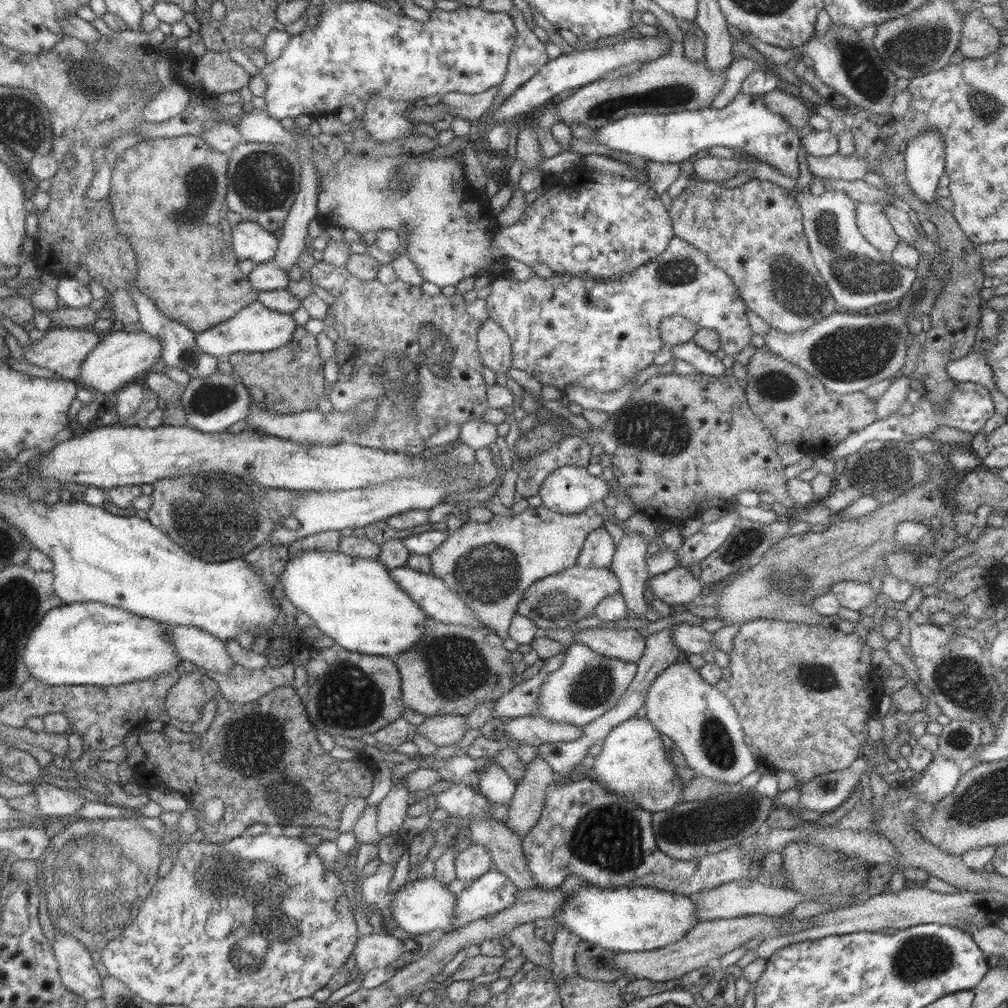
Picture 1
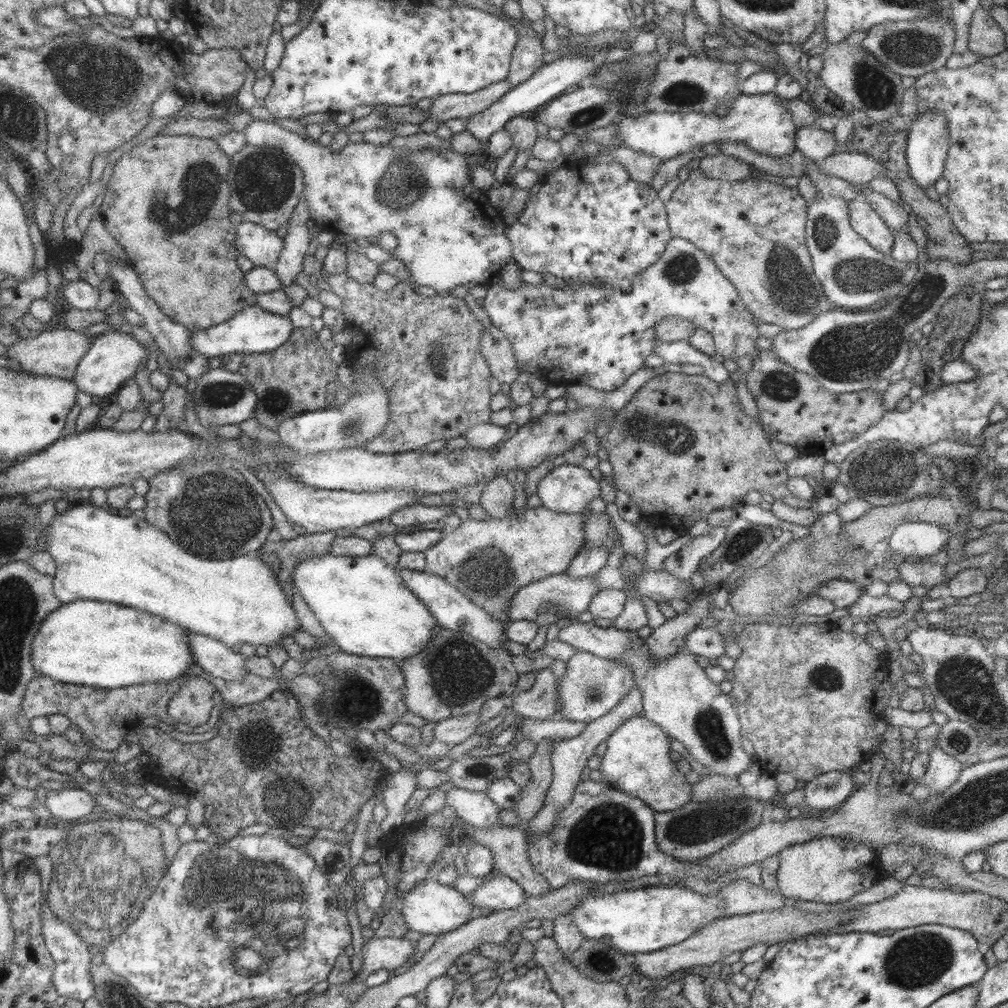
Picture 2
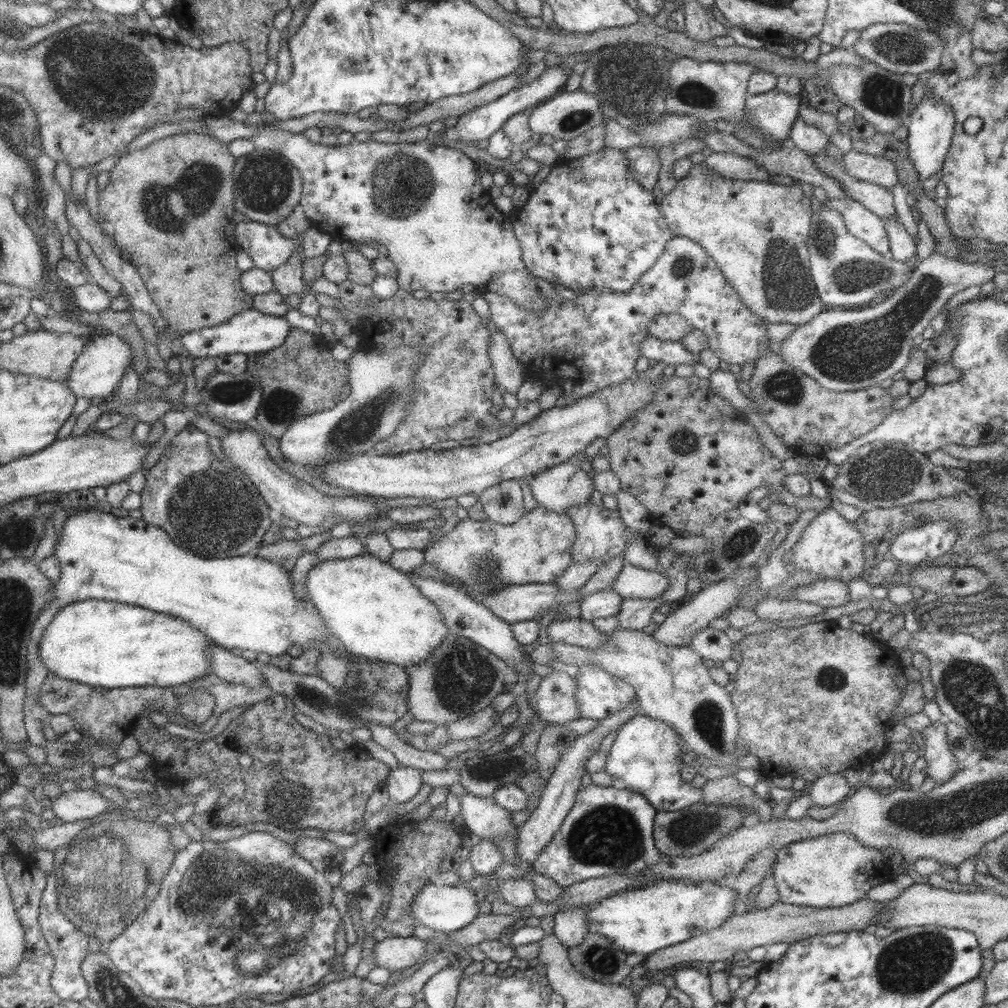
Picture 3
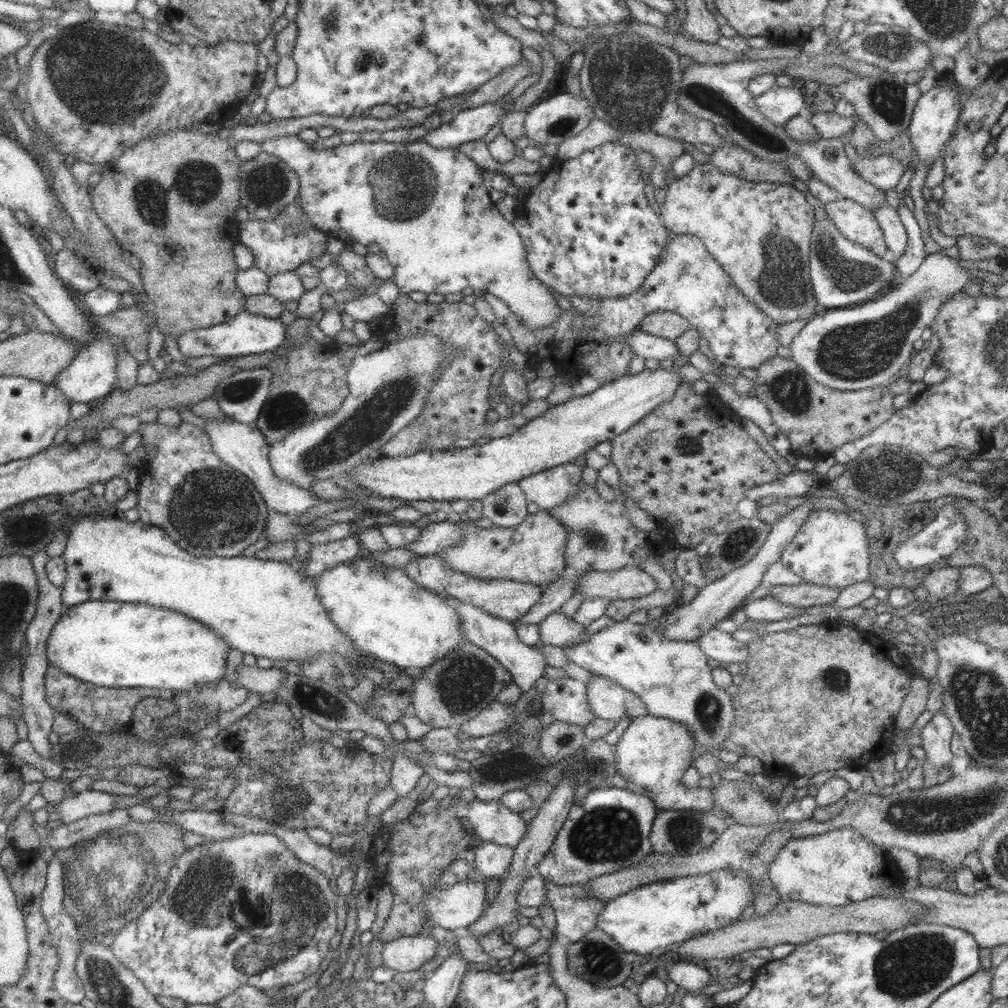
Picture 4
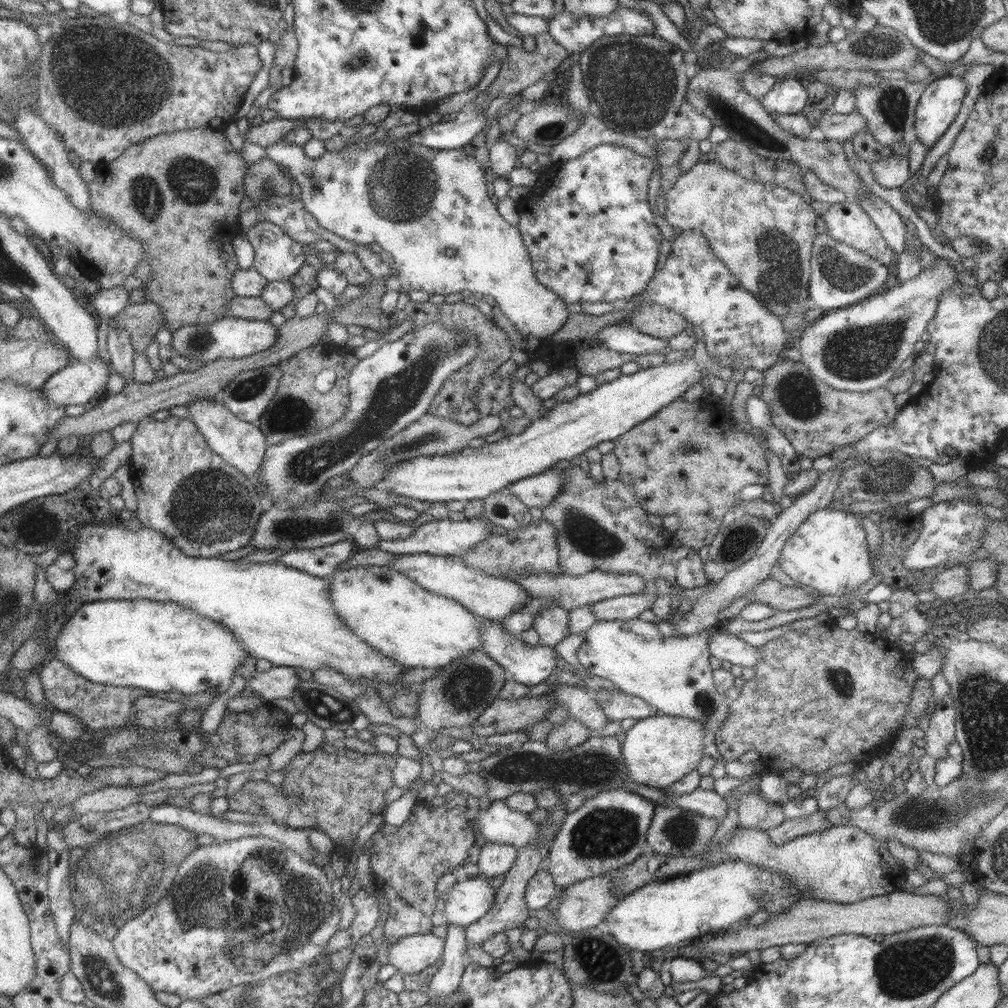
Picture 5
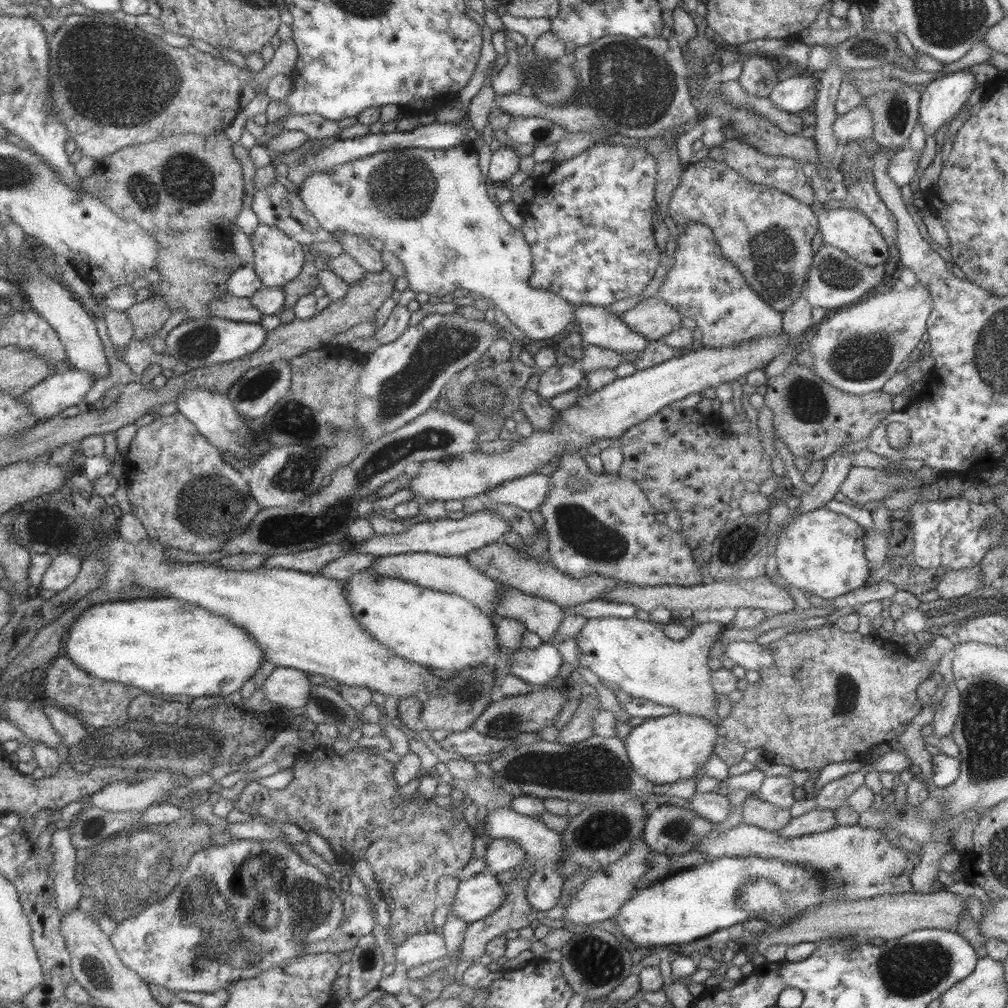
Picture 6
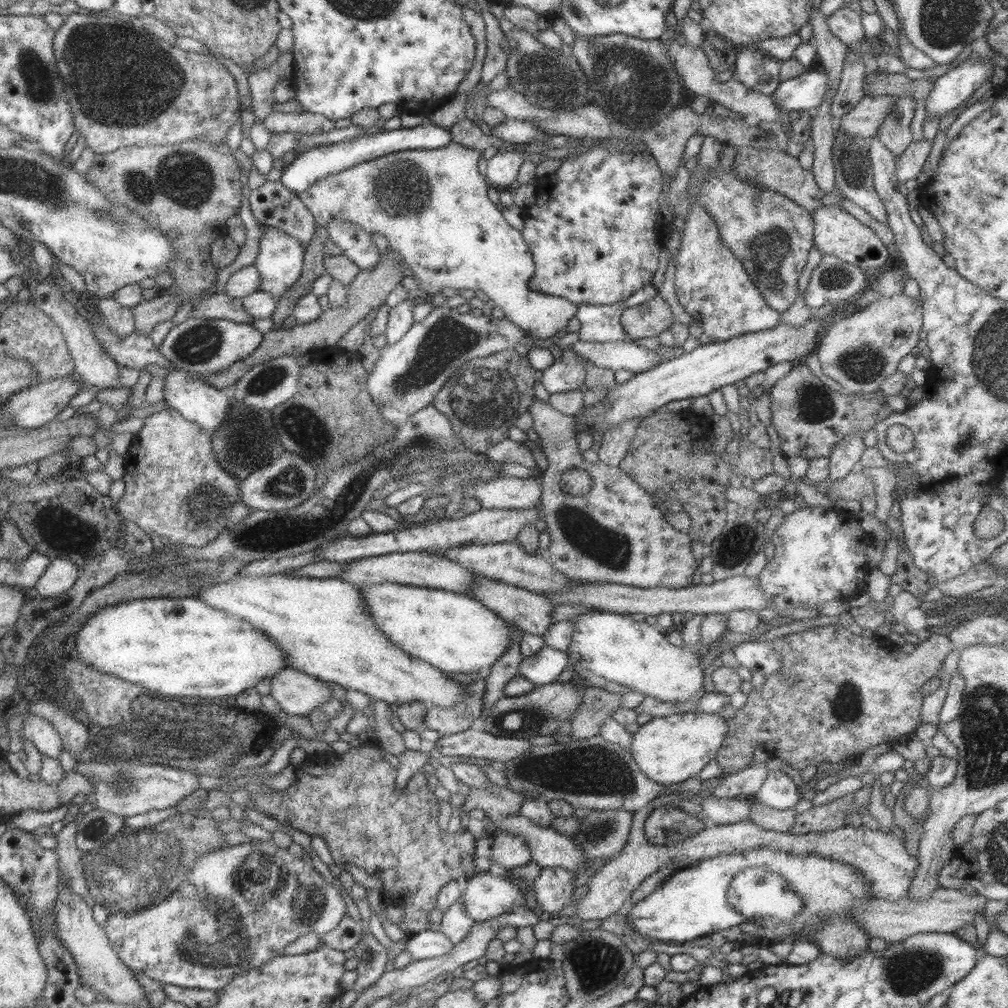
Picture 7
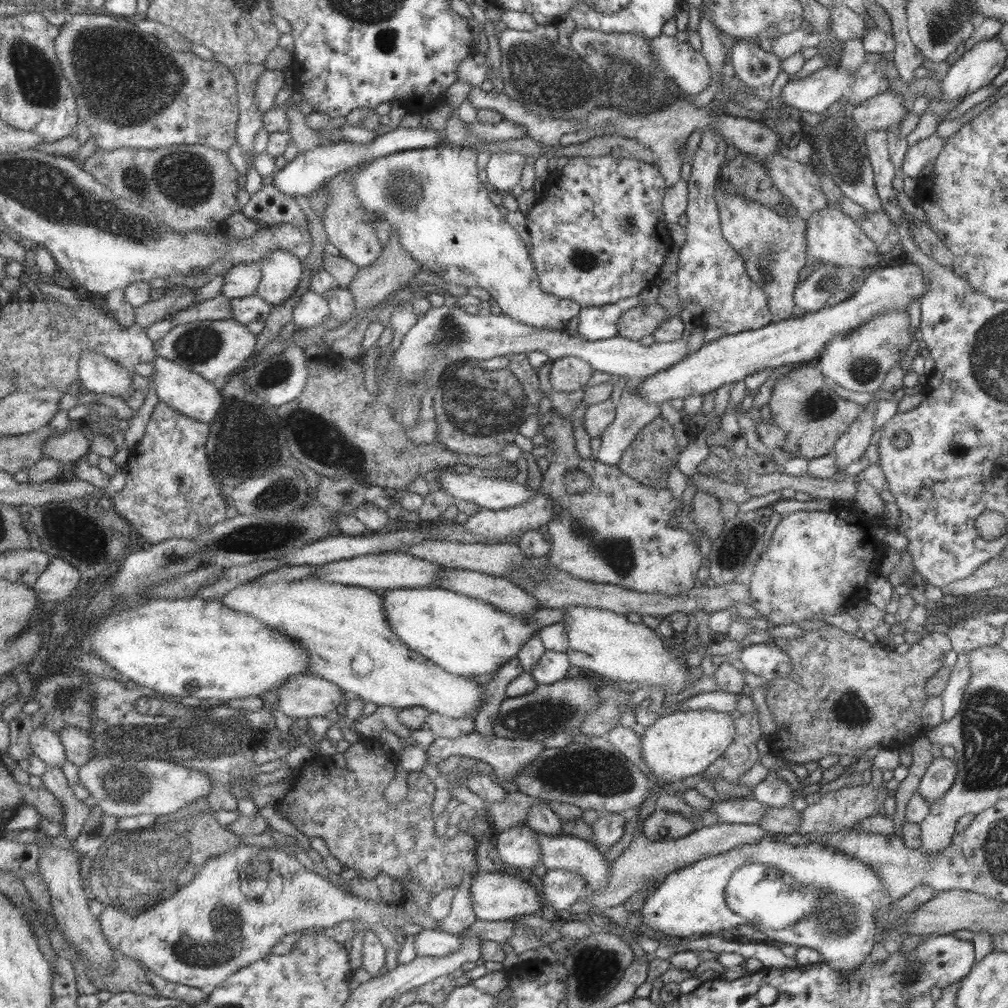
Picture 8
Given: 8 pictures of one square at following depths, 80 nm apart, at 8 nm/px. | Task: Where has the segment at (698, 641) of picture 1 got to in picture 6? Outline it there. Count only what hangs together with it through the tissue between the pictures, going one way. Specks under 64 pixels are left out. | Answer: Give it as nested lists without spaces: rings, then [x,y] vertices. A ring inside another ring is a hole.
[[[729,642],[722,649],[722,656],[745,670],[759,673],[773,665],[773,656],[769,654],[769,650],[753,642]]]

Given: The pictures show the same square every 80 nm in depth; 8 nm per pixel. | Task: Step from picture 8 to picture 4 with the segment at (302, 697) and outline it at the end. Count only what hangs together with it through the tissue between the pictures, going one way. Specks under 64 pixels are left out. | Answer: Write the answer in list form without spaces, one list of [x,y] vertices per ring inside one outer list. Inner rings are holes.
[[[243,662],[235,669],[236,681],[239,687],[247,691],[265,695],[276,693],[276,690],[283,685],[285,670],[279,668],[267,668],[262,670],[256,665],[245,665]]]

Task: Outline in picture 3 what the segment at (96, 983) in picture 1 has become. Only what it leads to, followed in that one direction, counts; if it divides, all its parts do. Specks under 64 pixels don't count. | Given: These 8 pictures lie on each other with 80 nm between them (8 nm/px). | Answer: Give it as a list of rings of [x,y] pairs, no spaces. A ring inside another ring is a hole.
[[[51,871],[46,876],[46,883],[42,890],[40,898],[40,906],[38,910],[38,923],[43,938],[46,940],[47,946],[54,958],[54,967],[50,976],[50,985],[53,992],[61,998],[61,1000],[71,1000],[80,1002],[88,995],[87,983],[83,980],[80,973],[81,959],[88,953],[87,937],[85,933],[77,930],[69,919],[65,918],[59,910],[57,910],[57,877],[56,872]]]

